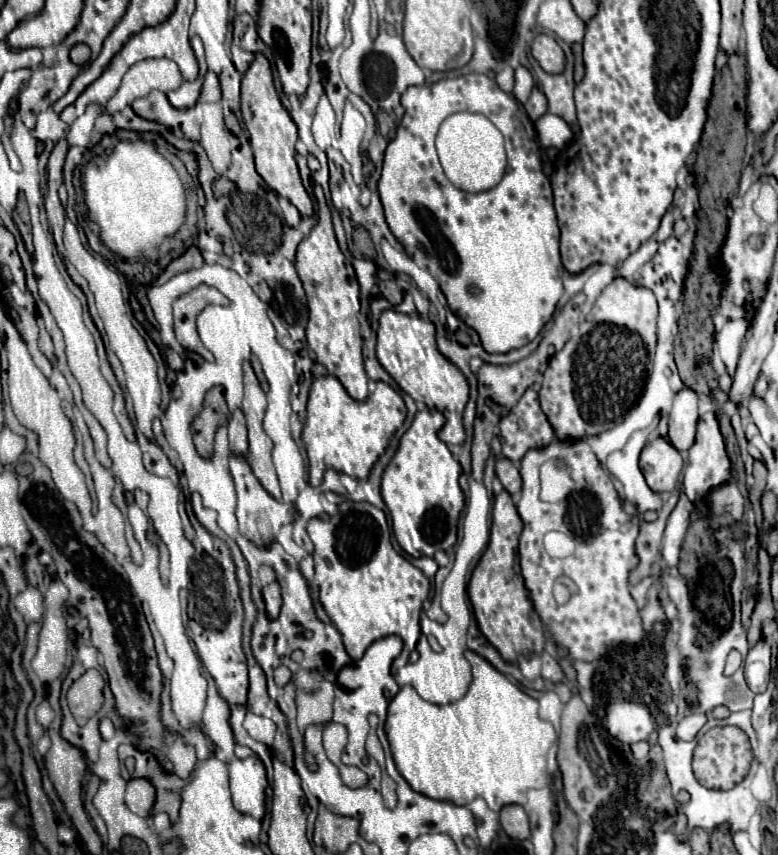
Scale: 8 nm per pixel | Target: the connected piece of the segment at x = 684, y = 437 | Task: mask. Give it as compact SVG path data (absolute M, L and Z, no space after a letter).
M681 390L673 398L673 410L669 414L669 444L685 452L695 442L695 426L697 426L697 400L699 396L693 390Z

